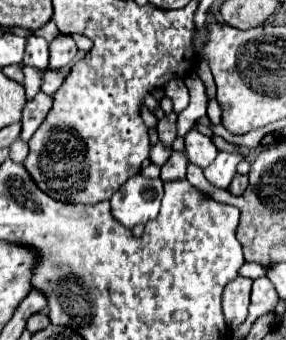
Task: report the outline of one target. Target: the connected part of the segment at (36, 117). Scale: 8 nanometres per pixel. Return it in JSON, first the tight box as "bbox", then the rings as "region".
{"bbox":[21,93,53,141],"region":[[[37,93],[35,99],[27,101],[25,107],[23,107],[23,119],[21,119],[21,139],[23,141],[29,141],[31,135],[37,131],[37,127],[43,123],[43,119],[47,117],[49,109],[53,105],[53,97],[45,95],[45,93]]]}

